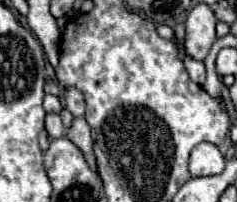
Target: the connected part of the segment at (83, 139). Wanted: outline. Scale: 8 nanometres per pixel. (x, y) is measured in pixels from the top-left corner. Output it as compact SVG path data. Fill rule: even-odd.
M74 118L72 128L66 132L66 136L86 154L86 160L90 164L92 170L96 170L96 162L94 162L94 154L92 154L92 138L90 138L90 126L86 124L84 118Z

